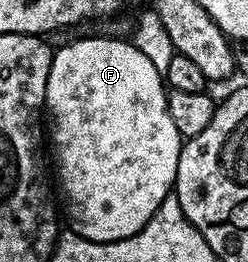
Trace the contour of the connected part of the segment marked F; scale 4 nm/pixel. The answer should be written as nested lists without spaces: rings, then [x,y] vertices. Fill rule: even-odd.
[[[128,38],[77,39],[53,52],[45,111],[48,134],[53,134],[53,159],[65,194],[63,211],[69,214],[68,226],[96,243],[119,241],[139,233],[173,191],[183,142],[175,121],[171,121],[163,72],[155,69]]]

